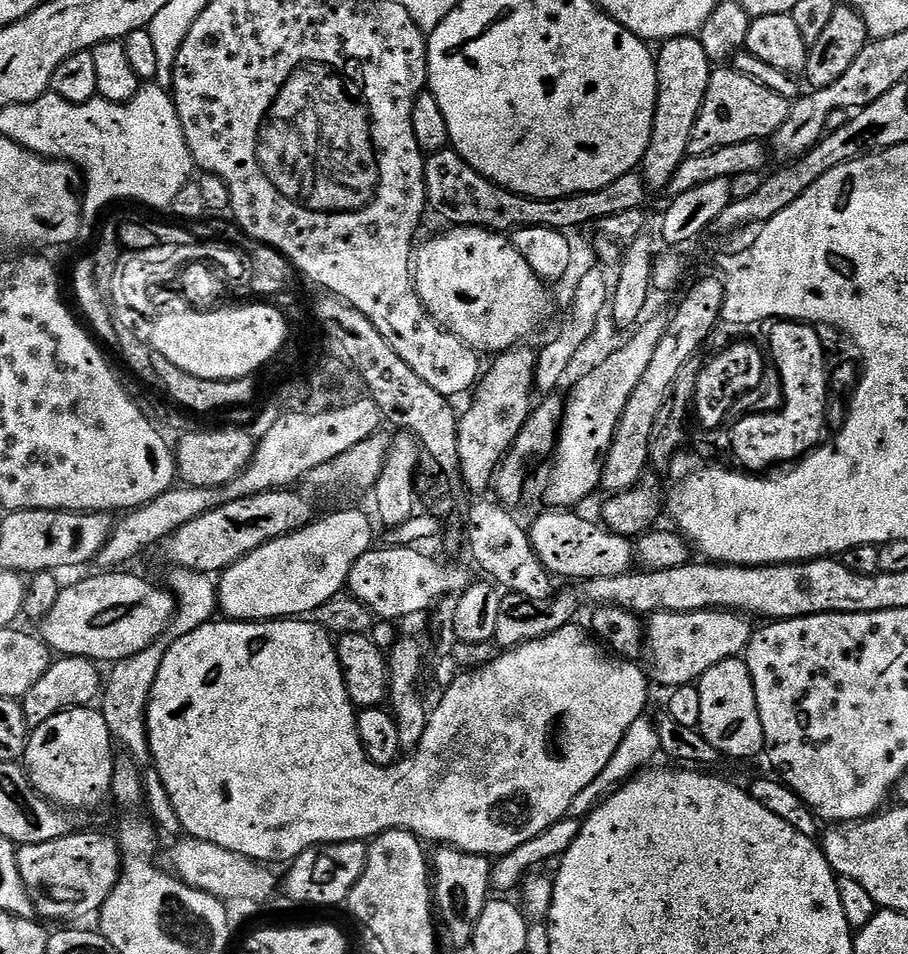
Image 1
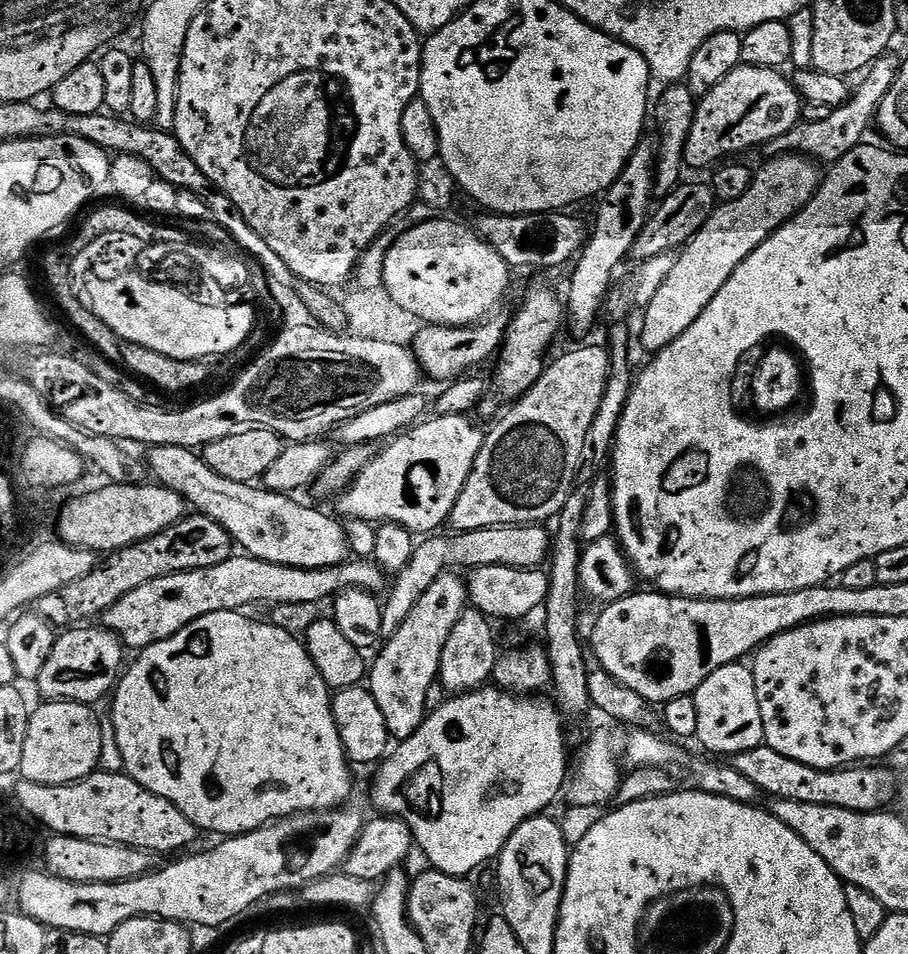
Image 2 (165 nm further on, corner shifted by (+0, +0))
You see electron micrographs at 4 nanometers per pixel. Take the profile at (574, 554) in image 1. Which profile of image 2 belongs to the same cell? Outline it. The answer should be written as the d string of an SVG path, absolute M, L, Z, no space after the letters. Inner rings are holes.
M508 524L505 528L483 528L482 530L470 530L469 532L457 532L444 534L432 534L421 539L417 543L414 554L408 565L405 566L396 577L396 585L387 593L388 601L382 604L382 632L385 637L392 637L410 618L410 610L418 606L418 598L434 586L439 576L445 575L449 570L465 568L471 570L482 566L510 566L511 568L539 569L540 564L550 556L550 532L547 527L539 524Z

